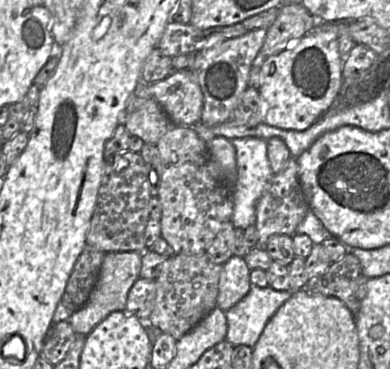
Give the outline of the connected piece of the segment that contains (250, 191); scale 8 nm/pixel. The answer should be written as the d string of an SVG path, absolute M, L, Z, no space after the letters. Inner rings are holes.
M244 137L231 140L236 149L238 177L232 189L234 212L232 223L235 228L246 229L256 223L256 205L274 173L267 156L267 140L256 137Z

